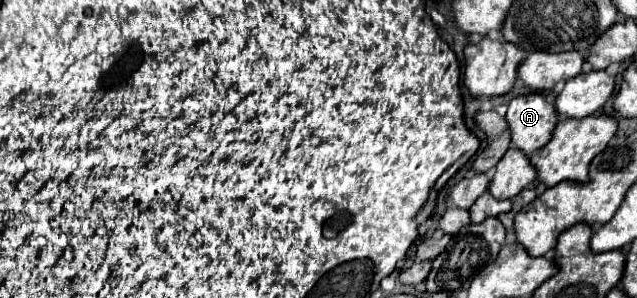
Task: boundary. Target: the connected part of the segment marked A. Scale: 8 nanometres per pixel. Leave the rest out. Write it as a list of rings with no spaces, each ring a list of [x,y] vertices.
[[[539,93],[515,97],[505,115],[511,131],[511,143],[525,155],[533,155],[545,143],[557,125],[557,113]]]

